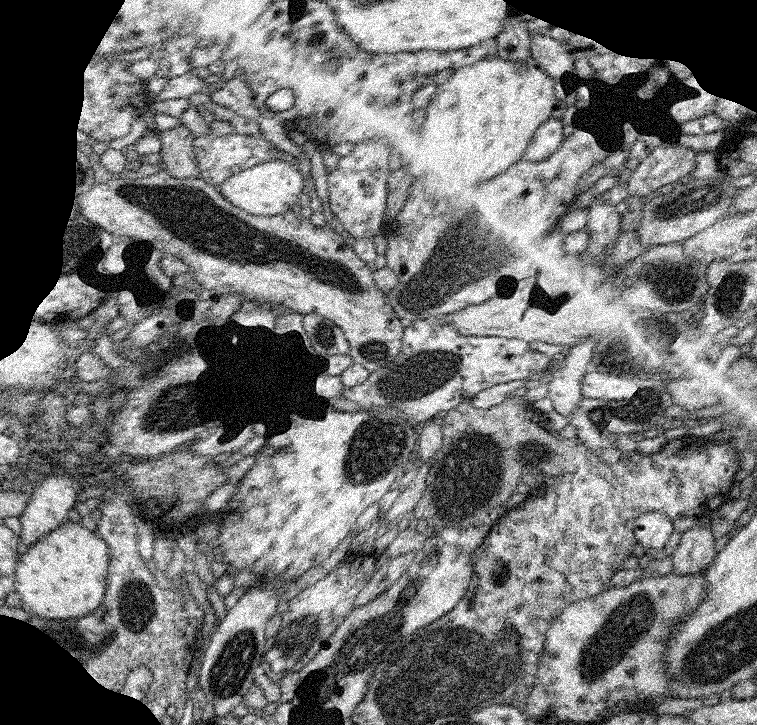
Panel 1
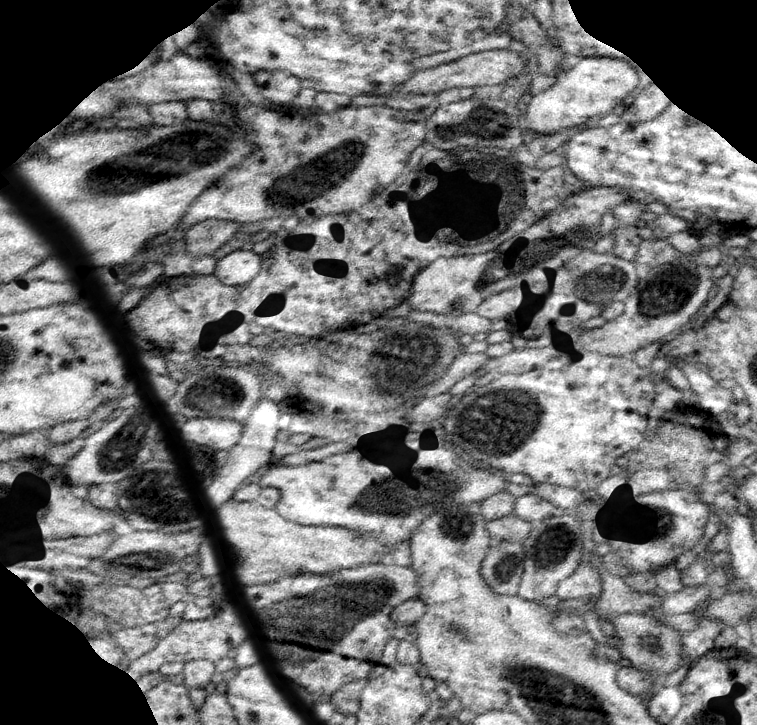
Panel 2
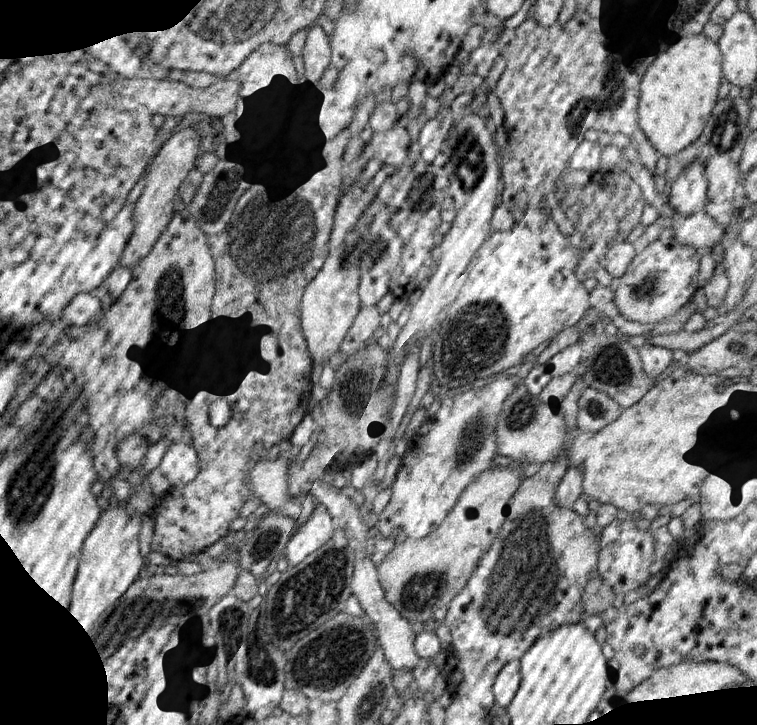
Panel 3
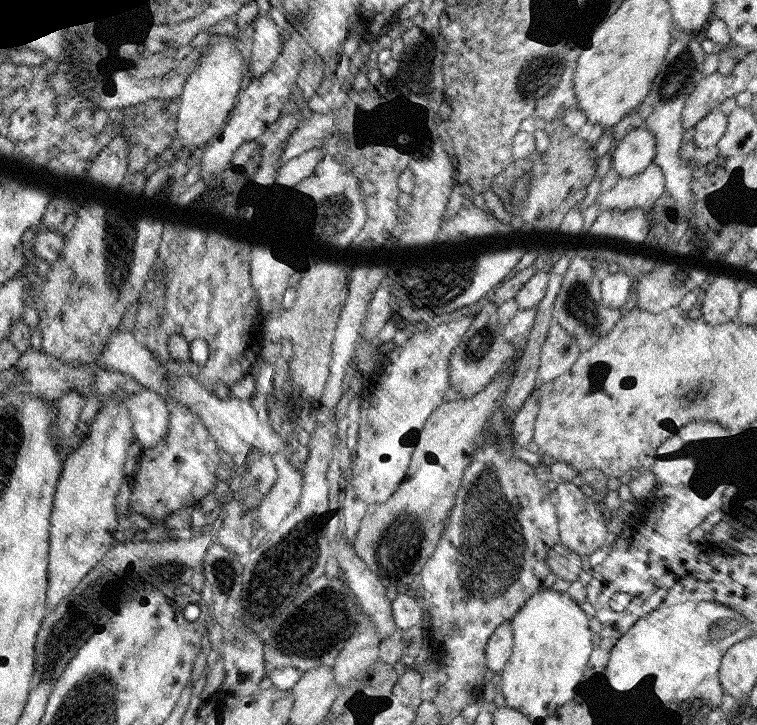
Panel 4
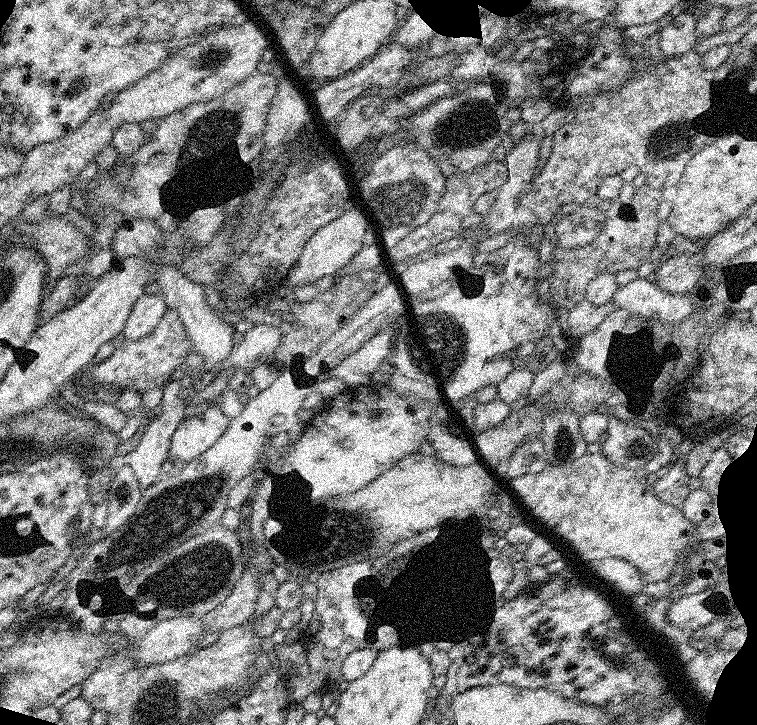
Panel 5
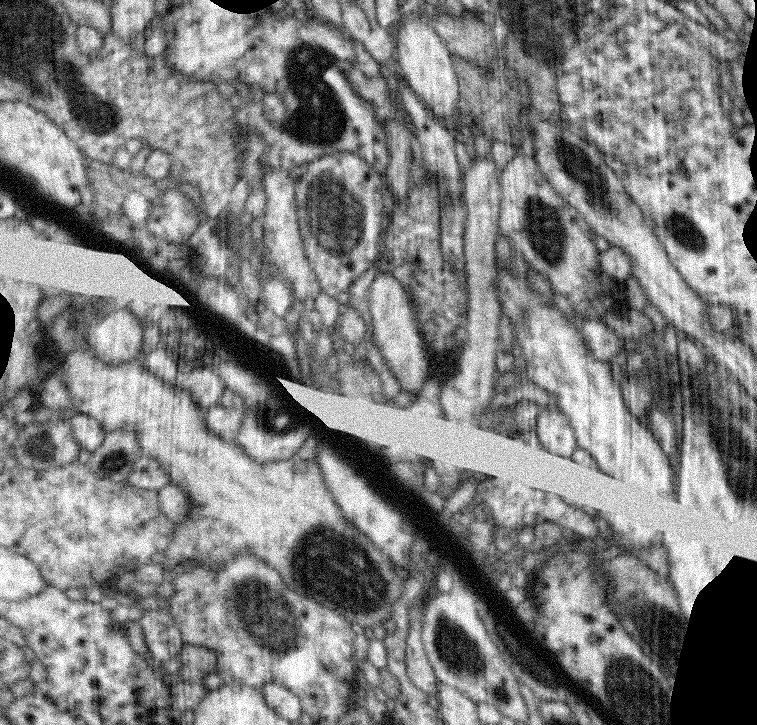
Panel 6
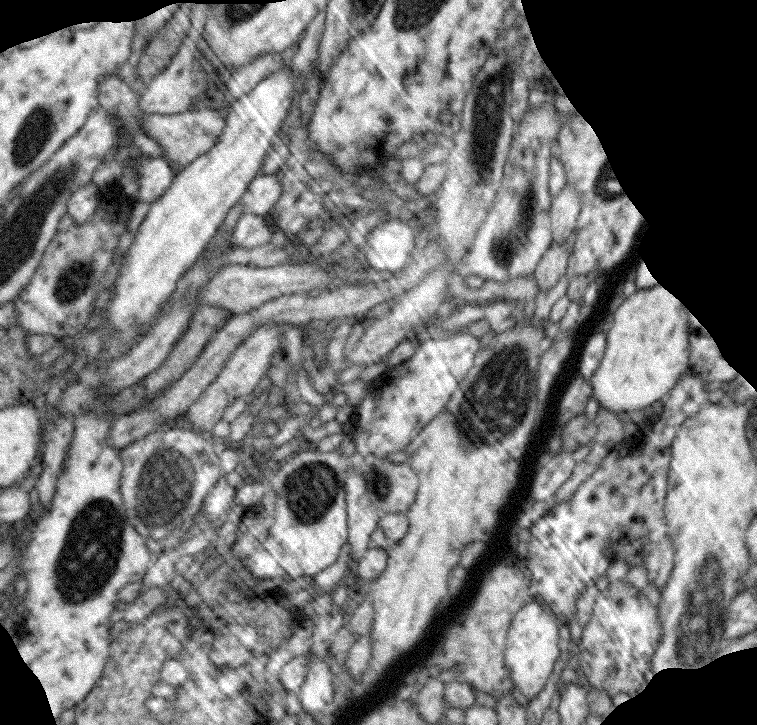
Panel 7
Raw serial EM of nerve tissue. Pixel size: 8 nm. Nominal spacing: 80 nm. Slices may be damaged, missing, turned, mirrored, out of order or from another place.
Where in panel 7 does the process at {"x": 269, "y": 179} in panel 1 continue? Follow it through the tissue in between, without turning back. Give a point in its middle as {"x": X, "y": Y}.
{"x": 534, "y": 645}

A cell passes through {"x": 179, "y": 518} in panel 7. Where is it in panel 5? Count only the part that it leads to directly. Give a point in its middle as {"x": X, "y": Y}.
{"x": 401, "y": 189}

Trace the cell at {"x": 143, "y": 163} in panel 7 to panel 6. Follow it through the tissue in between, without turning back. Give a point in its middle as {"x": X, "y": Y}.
{"x": 604, "y": 344}

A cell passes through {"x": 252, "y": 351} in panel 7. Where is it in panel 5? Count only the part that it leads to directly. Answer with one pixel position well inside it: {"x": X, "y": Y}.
{"x": 328, "y": 252}

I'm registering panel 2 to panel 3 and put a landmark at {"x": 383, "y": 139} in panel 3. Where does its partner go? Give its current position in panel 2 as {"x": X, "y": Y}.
{"x": 620, "y": 218}

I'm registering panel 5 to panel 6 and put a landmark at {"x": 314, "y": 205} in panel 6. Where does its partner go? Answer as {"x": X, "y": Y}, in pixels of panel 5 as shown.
{"x": 420, "y": 199}

